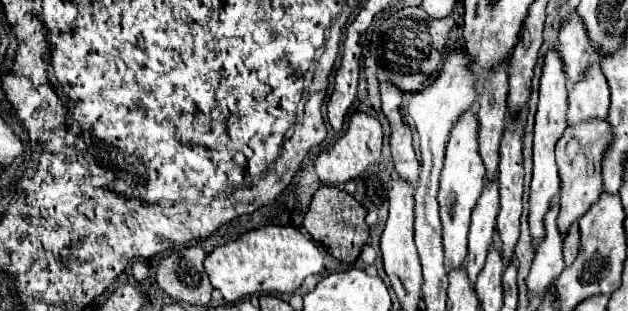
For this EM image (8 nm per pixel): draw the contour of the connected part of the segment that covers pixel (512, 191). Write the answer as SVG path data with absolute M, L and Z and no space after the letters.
M510 119L506 125L502 143L500 143L500 167L498 167L498 187L500 187L500 213L498 213L498 237L502 243L502 259L508 265L514 257L514 247L520 235L520 215L522 215L522 187L524 187L524 169L522 169L522 127L516 119Z

